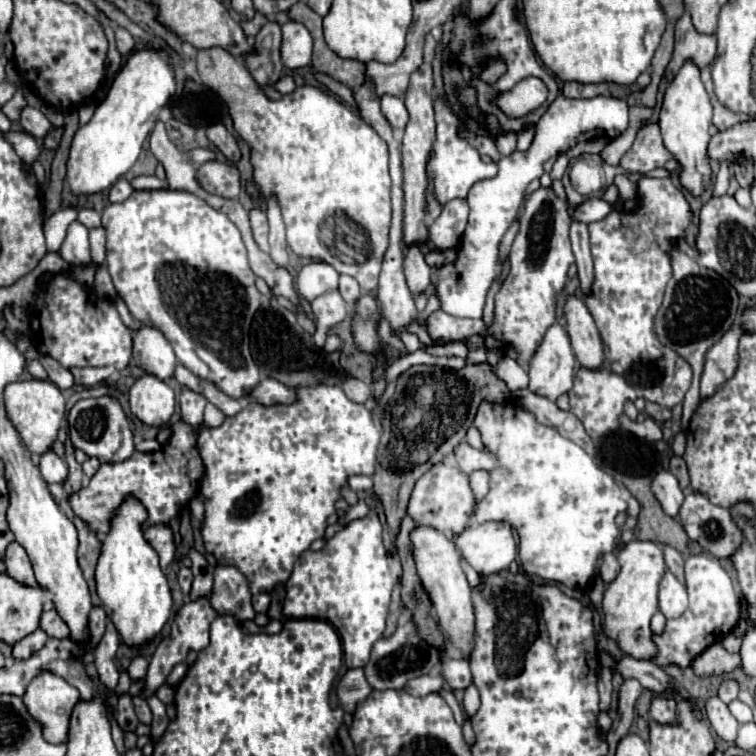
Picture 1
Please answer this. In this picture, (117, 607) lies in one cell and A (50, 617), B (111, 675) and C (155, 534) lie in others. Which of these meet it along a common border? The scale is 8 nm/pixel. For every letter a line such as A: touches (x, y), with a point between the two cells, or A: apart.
A: apart
B: touches (115, 629)
C: touches (153, 549)

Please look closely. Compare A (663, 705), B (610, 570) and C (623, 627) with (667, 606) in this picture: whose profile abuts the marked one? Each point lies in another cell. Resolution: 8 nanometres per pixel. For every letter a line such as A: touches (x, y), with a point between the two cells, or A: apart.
A: apart
B: apart
C: touches (658, 589)

